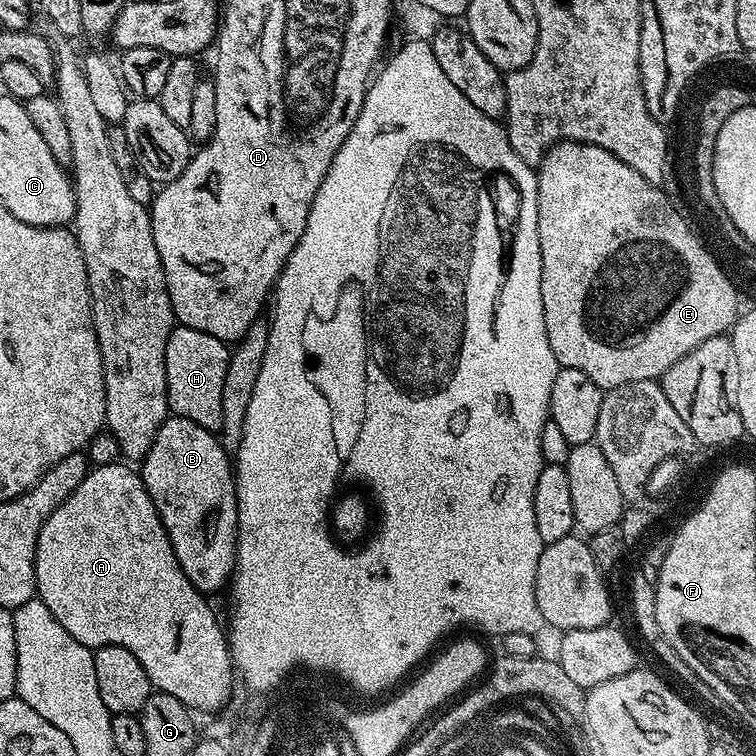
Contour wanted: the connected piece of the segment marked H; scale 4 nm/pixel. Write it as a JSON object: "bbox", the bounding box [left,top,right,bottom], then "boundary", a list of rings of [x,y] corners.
{"bbox":[166,327,230,433],"boundary":[[[173,327],[166,342],[166,390],[169,413],[198,422],[202,430],[219,433],[222,426],[222,386],[226,379],[230,348],[225,341],[202,330]]]}

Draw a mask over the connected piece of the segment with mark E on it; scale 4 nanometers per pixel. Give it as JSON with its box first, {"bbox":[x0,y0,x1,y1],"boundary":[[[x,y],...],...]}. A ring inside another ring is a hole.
{"bbox":[536,140,738,390],"boundary":[[[561,140],[548,149],[544,159],[538,165],[536,173],[538,182],[538,238],[542,254],[542,310],[546,322],[546,338],[550,342],[550,350],[554,350],[554,358],[561,368],[582,370],[594,386],[602,390],[626,386],[626,382],[642,382],[643,380],[659,381],[661,376],[678,362],[690,350],[702,346],[706,338],[725,335],[738,319],[736,312],[736,294],[726,290],[729,277],[726,269],[709,251],[705,241],[698,235],[695,227],[684,221],[684,216],[668,201],[663,187],[651,184],[638,170],[626,166],[622,158],[610,154],[610,150],[602,150],[602,146],[579,144],[573,140]]]}

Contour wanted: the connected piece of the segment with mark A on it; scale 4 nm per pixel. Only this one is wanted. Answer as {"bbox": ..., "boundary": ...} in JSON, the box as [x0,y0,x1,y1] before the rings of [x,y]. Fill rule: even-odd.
{"bbox":[36,462,234,713],"boundary":[[[124,462],[114,464],[97,464],[89,471],[88,477],[46,518],[42,530],[38,534],[38,546],[36,547],[36,591],[38,598],[46,602],[50,614],[62,622],[62,626],[78,642],[82,642],[90,649],[101,648],[109,644],[110,646],[122,646],[142,662],[146,674],[150,678],[153,689],[174,694],[186,705],[187,708],[204,712],[219,713],[231,698],[232,677],[234,675],[234,665],[232,663],[232,653],[228,647],[228,637],[225,629],[216,621],[216,612],[208,605],[209,597],[205,593],[199,592],[198,589],[182,574],[182,566],[178,566],[178,558],[174,554],[174,546],[170,546],[170,538],[162,526],[162,522],[156,513],[154,502],[146,490],[143,478],[140,477],[139,471],[135,467],[129,466]]]}

